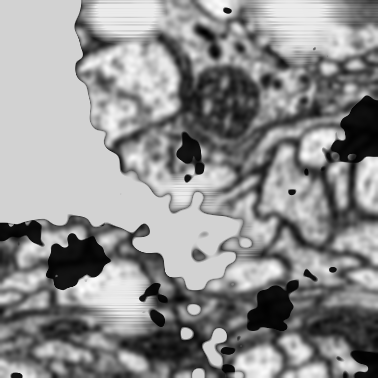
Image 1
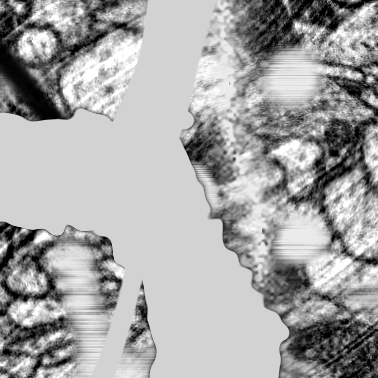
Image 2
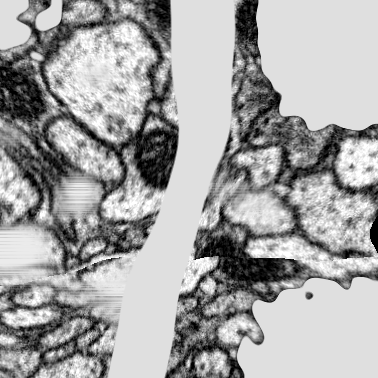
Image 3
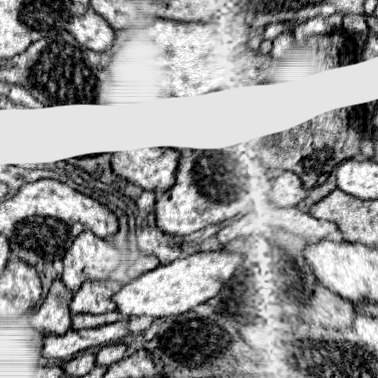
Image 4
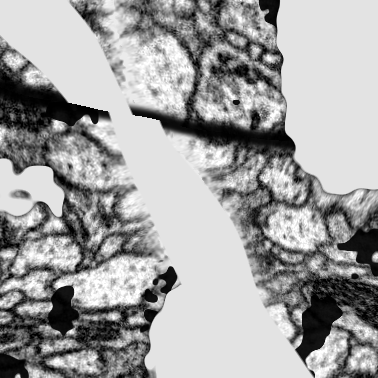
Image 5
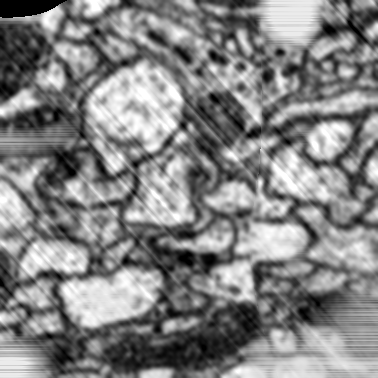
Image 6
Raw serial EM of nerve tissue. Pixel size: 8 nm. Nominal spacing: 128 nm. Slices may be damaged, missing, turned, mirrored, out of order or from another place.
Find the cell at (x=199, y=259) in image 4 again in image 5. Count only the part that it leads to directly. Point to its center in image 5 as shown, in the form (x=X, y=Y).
(x=119, y=284)

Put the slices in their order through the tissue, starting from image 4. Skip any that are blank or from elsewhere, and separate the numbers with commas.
4, 2, 3, 5, 6, 1

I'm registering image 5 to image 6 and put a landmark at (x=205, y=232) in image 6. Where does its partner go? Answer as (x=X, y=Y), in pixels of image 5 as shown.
(x=231, y=176)

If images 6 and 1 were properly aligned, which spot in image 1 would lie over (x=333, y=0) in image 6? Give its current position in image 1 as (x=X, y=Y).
(x=337, y=37)

